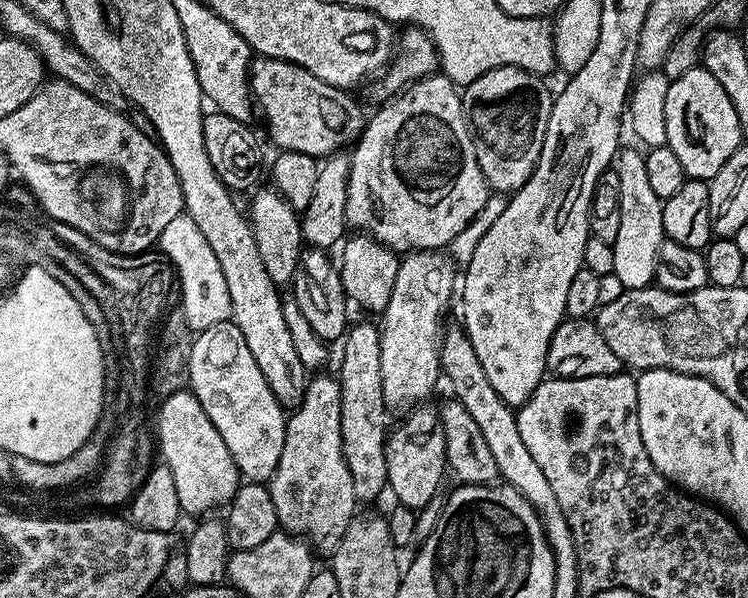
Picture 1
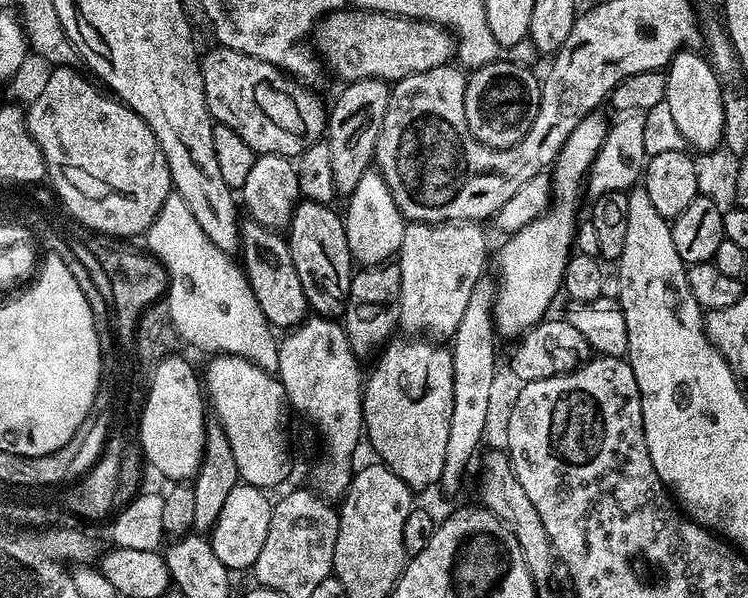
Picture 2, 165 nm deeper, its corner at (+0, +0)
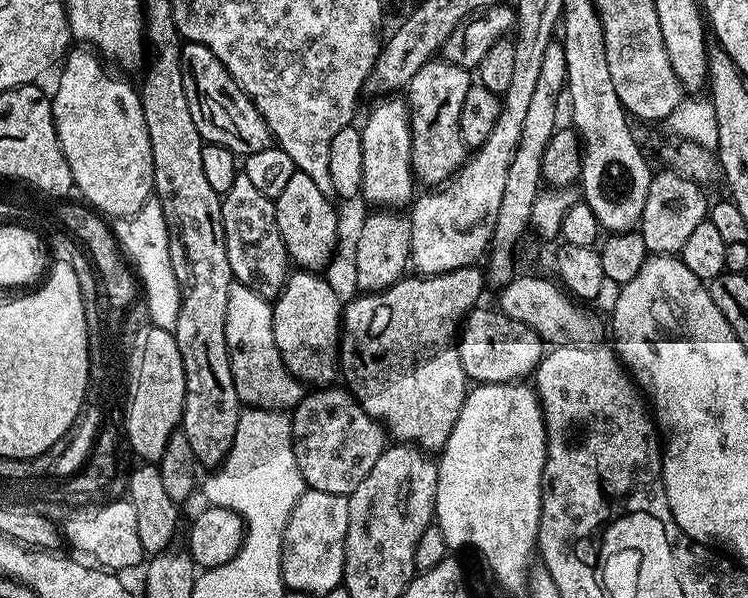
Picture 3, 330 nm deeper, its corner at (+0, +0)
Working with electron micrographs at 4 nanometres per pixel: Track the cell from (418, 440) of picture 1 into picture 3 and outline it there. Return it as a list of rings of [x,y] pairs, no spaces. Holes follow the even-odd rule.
[[[473,266],[415,279],[402,279],[380,292],[356,294],[349,304],[347,301],[343,305],[338,329],[338,368],[348,379],[347,390],[367,414],[384,426],[393,441],[440,450],[450,438],[450,430],[454,430],[454,422],[470,391],[454,337],[465,314],[481,303],[480,295],[486,289],[485,269]]]

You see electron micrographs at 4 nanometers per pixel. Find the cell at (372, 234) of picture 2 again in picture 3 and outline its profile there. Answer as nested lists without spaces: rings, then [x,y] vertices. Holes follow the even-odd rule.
[[[407,103],[380,104],[368,116],[368,121],[360,128],[362,138],[362,186],[363,199],[368,199],[372,206],[387,206],[392,210],[400,210],[411,205],[414,200],[412,184],[412,126],[408,115]]]

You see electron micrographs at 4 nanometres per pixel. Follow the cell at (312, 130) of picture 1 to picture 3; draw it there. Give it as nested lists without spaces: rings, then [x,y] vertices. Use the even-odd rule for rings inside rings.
[[[187,41],[181,47],[181,57],[183,89],[186,90],[187,104],[202,140],[225,145],[237,156],[273,147],[274,137],[264,116],[226,70],[224,63],[208,47]]]

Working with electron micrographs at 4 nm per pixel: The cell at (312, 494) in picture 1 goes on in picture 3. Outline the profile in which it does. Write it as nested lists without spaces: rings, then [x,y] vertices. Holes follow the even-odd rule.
[[[312,270],[293,271],[272,304],[274,342],[284,359],[284,367],[308,386],[328,386],[338,376],[338,329],[342,319],[342,299],[320,276],[323,275]]]

